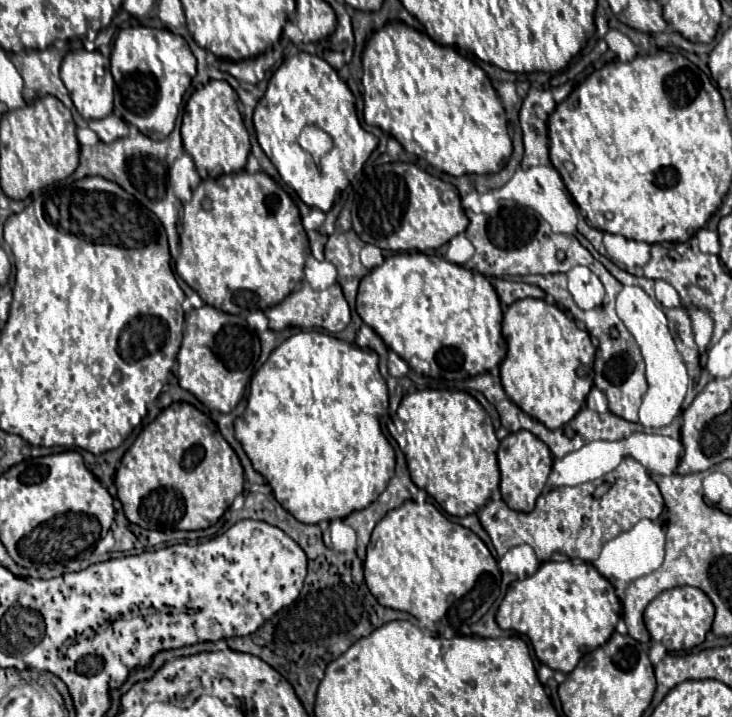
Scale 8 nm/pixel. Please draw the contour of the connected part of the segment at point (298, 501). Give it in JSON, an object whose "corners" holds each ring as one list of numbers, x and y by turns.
{"corners":[[318,330,302,331,291,338,287,338,279,348,271,352,267,362,257,370,257,374,251,378,251,388,249,388,249,398,247,398,247,408,245,412,235,420,235,436,241,442,245,454,253,462,253,468,265,476,269,482,275,498,281,502,285,510,289,510,299,522,305,524,319,524,321,520,335,520,335,518,345,518,347,514,355,510,367,508,385,488,387,482,393,476,395,470,395,452,389,440,383,436,381,431,381,417,386,415,389,407,388,387,379,374,379,356,377,352,365,352,345,340,339,340,335,336,323,334]]}

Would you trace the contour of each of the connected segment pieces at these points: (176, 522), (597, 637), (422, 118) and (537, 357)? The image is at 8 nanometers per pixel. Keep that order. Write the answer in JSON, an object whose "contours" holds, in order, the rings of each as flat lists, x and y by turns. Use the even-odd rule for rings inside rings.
{"contours":[[[175,402,165,408,151,424,147,424,131,448,125,452,115,474,117,496,123,504,129,522,147,530,201,530,215,524,223,512,233,504,235,496,243,492,243,466,221,436,217,424,187,402]],[[565,560,565,562,541,562,539,570,533,576,525,580,515,580,509,586,503,602,499,604,497,624,505,630,517,630,519,634,525,634,531,640,533,650,543,664,547,664,553,670,569,674,577,666,579,658,583,658,583,654,597,650,599,646,603,646,603,642,607,642,607,638,611,638,619,622,619,616,621,616,621,602,611,582,607,582,607,578,603,578,603,574,599,574,591,562]],[[389,22,385,24,383,28,379,28,365,44,365,49,363,50,363,120,369,124,369,126,379,126,381,130,385,130,387,134,391,134,395,140,401,142,401,146,407,150,407,152,413,152,417,154,419,158,427,160,433,168,437,170,443,170,451,176,463,176,463,174,491,174,491,172,499,172,507,162,507,158,511,156,513,152,513,146,511,146,511,138,507,134,507,118,505,118,505,110,501,106,501,100,495,92,495,88,491,86,487,74,473,62,465,60,459,52,455,52,453,48,447,48,447,46,441,46,437,42,433,42,427,34,421,34,401,22]],[[523,298,513,302,503,318,507,356,501,362,501,384,505,394,531,418,555,430,567,424,585,404,593,388,595,346,587,330,581,330,561,308,545,300],[583,368,585,376,577,370]]]}

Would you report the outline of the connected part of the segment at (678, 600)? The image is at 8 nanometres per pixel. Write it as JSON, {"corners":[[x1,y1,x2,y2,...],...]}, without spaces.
{"corners":[[679,586,665,590,645,608,645,626,651,638,661,642,669,652,679,652,699,646,705,640,705,634,711,630,713,618,715,618,713,602,703,590,693,586]]}

